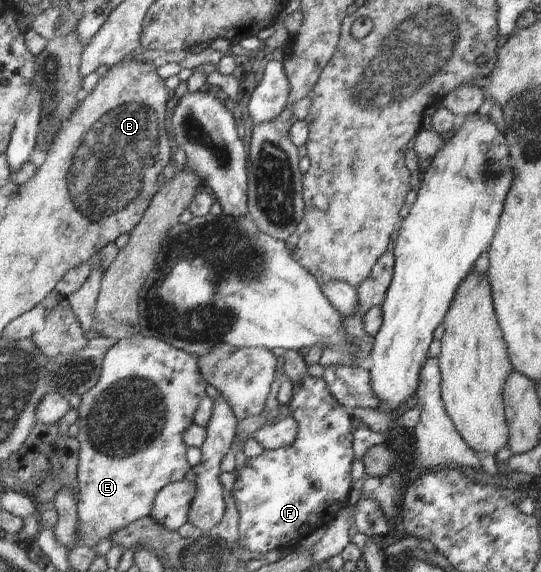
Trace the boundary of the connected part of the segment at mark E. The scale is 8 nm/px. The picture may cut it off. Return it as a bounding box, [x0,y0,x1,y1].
[75,333,207,547]

